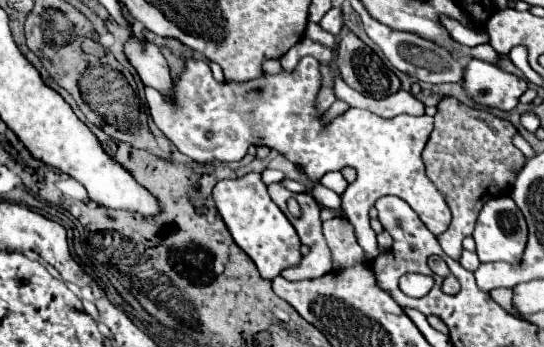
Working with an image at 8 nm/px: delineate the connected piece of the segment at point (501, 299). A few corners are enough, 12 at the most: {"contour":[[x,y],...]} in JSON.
{"contour":[[494,289],[490,296],[504,311],[518,316],[512,289]]}

